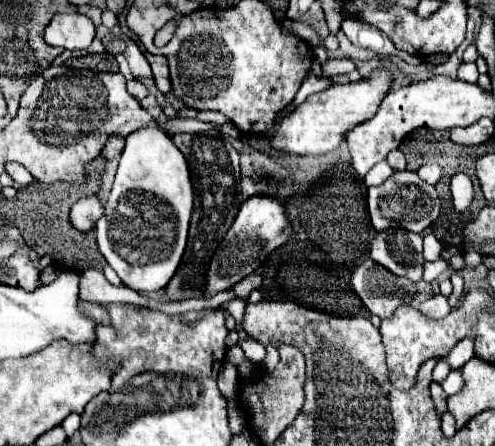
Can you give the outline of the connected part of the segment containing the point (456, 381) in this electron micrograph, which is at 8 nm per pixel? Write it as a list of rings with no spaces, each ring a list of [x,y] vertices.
[[[451,371],[451,373],[447,375],[447,379],[441,383],[441,387],[443,387],[443,391],[445,391],[447,395],[457,393],[457,391],[463,387],[463,377],[461,377],[461,373],[459,373],[459,371]]]

